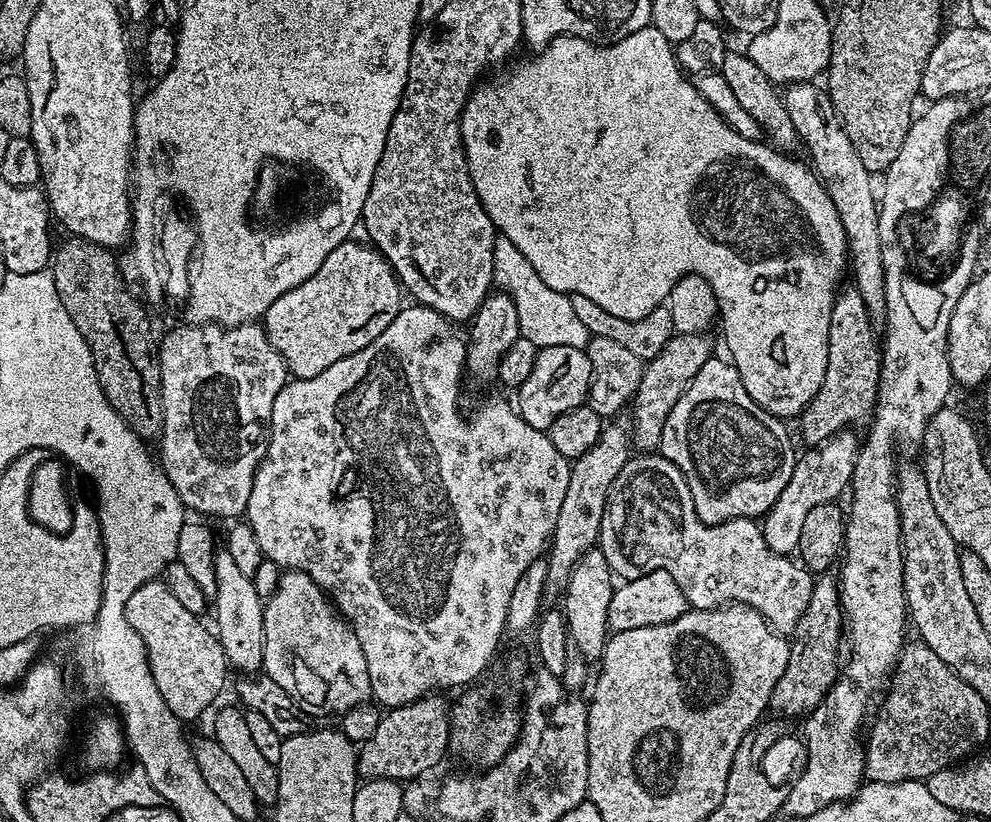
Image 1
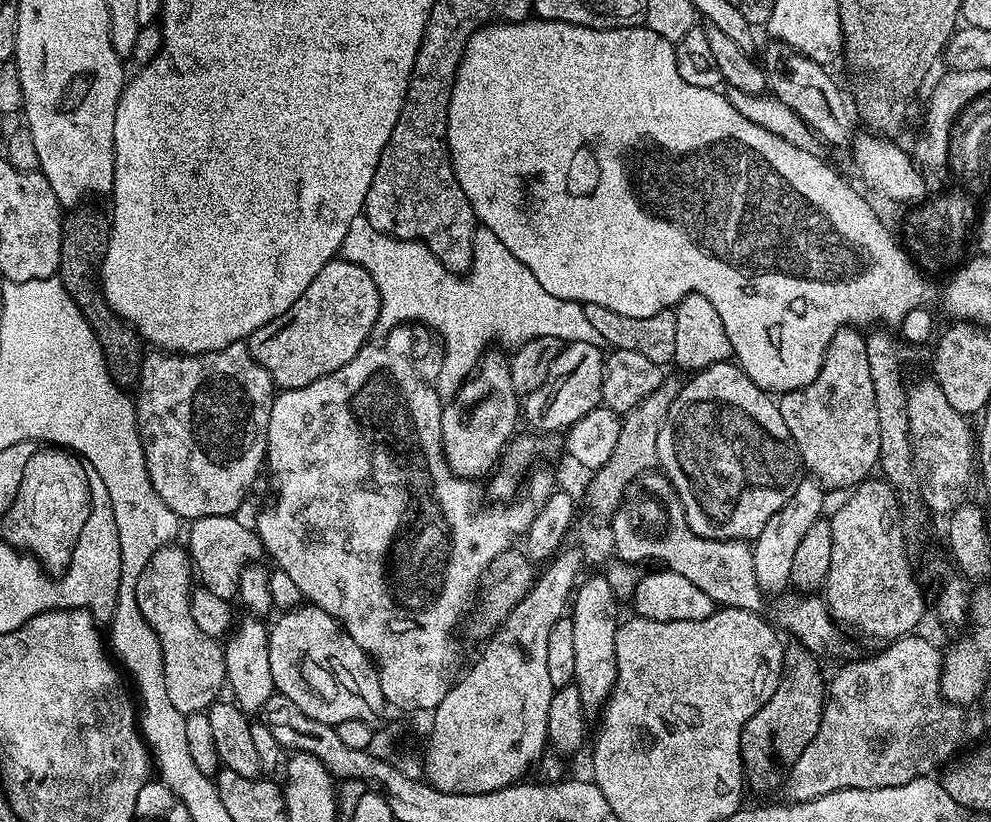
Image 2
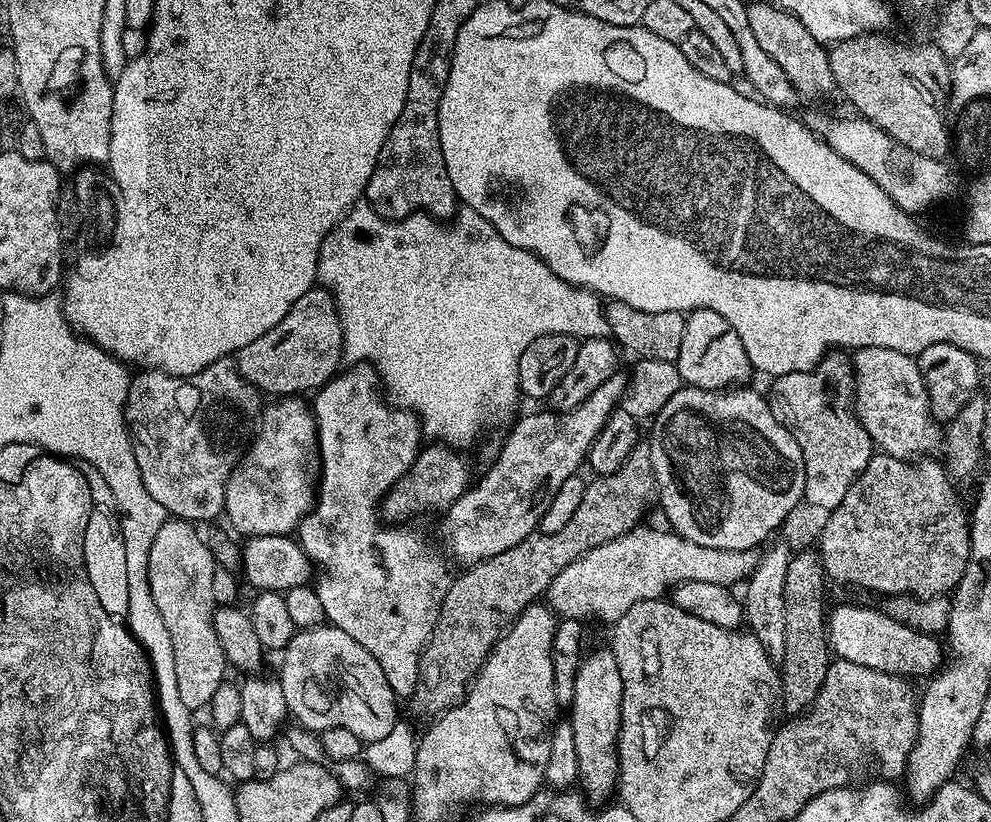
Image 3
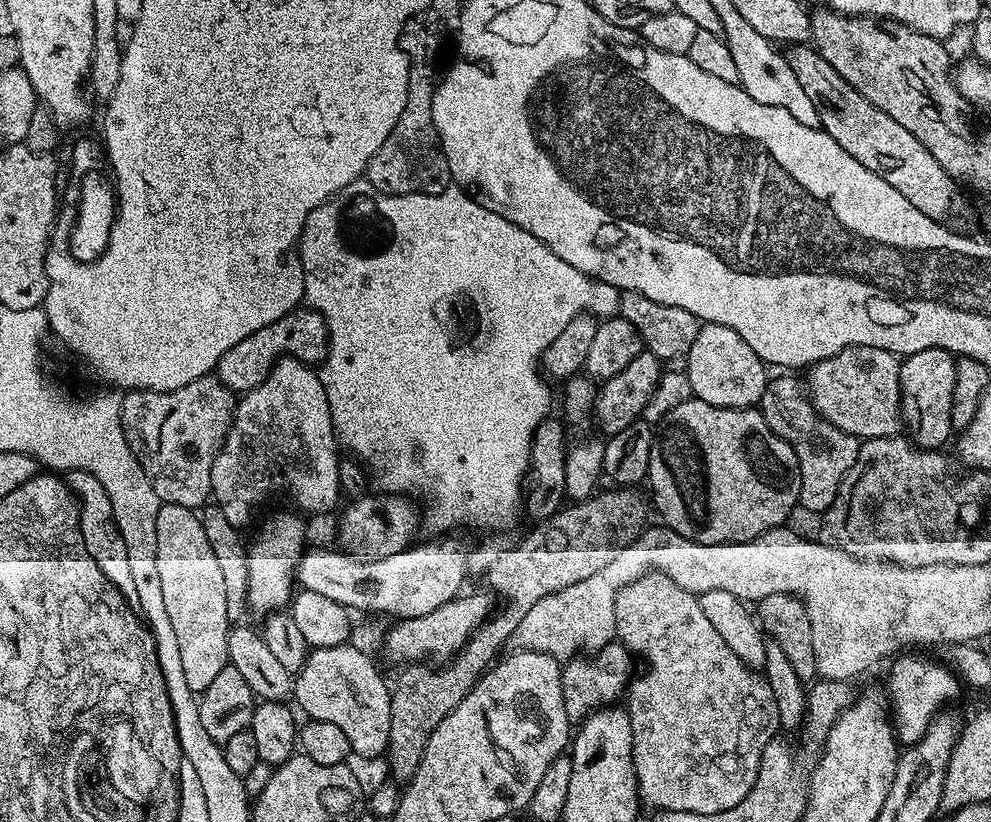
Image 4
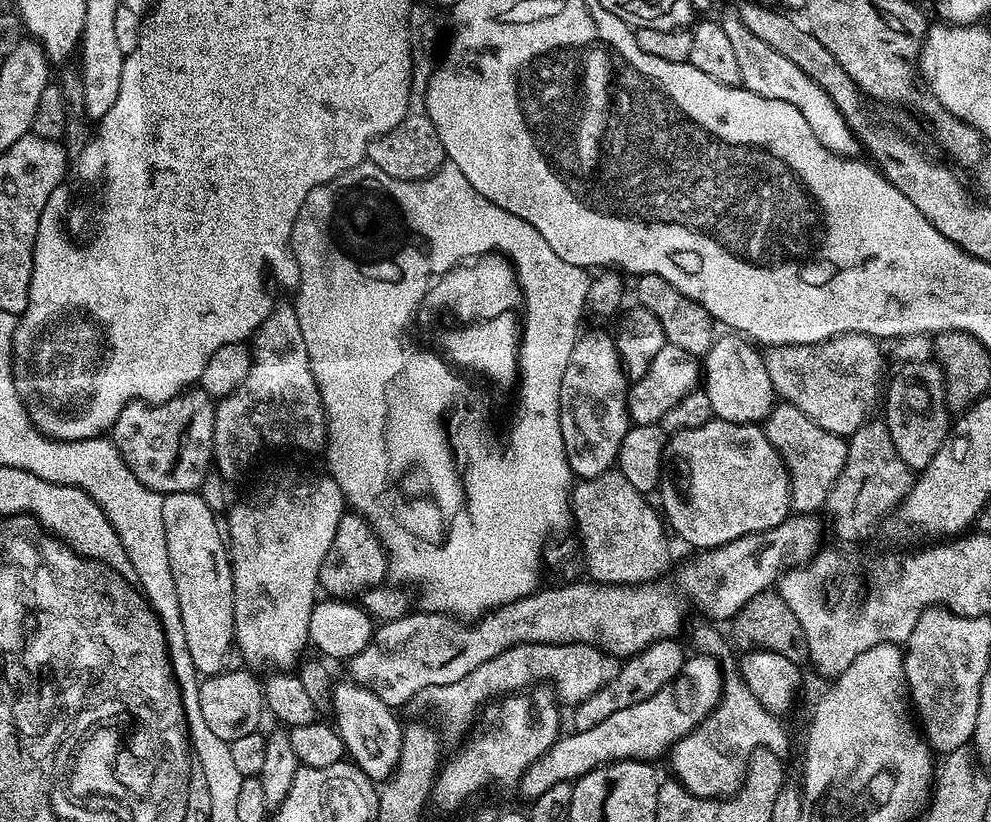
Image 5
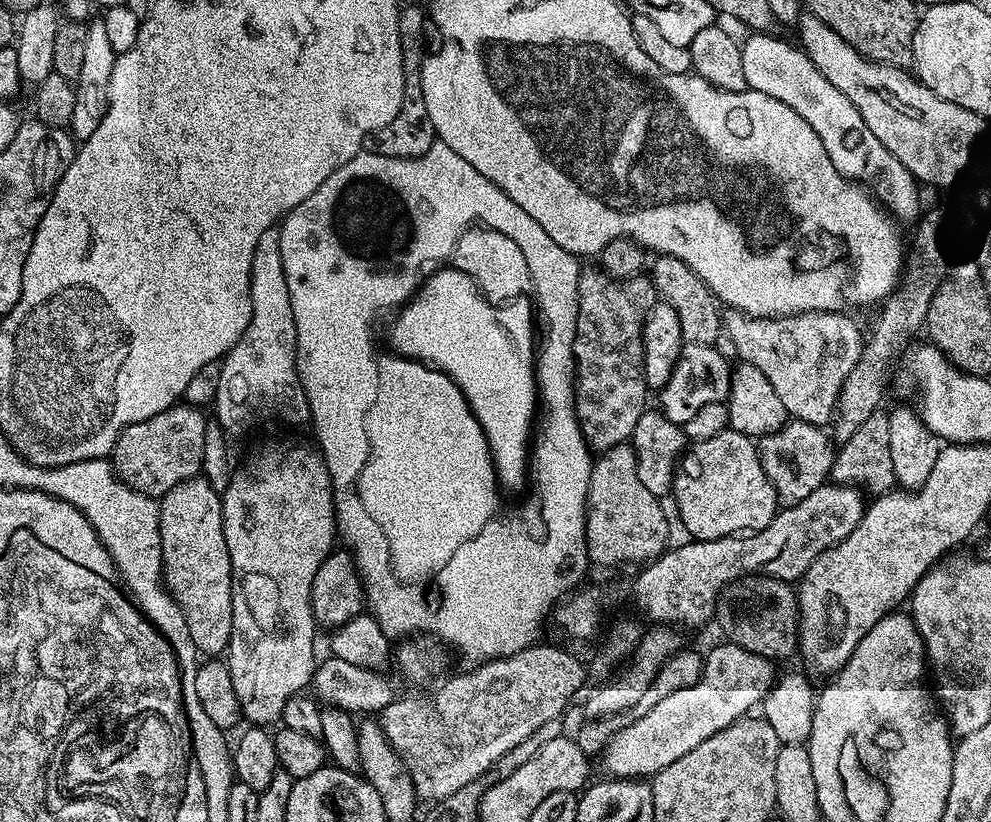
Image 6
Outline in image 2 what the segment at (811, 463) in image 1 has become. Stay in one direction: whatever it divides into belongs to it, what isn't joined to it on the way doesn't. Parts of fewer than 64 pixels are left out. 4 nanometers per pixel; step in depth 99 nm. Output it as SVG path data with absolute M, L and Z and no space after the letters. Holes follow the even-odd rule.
M801 479L798 490L794 490L794 498L790 498L790 502L786 502L786 506L782 506L782 510L778 510L778 514L774 514L770 522L766 522L766 526L762 526L762 534L758 534L751 545L754 572L761 592L780 594L789 587L790 566L794 566L794 553L806 535L806 530L810 530L810 526L814 526L814 522L821 519L823 512L820 511L824 508L824 496L825 489L815 480Z

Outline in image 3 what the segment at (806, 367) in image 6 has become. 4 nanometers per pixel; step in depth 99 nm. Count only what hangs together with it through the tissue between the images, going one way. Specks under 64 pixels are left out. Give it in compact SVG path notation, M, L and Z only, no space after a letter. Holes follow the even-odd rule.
M882 346L857 348L851 353L852 371L856 378L854 407L856 417L862 422L866 434L870 434L873 445L883 455L893 456L899 460L924 458L941 447L942 424L935 420L930 410L930 398L926 390L924 376L916 364L916 356L907 356L898 350L886 350Z

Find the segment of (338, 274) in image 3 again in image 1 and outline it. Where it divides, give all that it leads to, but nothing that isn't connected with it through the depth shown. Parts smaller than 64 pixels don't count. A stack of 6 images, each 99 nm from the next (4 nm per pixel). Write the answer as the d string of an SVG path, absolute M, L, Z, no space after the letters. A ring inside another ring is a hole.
M497 235L494 246L494 274L492 275L495 287L512 297L514 306L518 310L520 335L536 344L537 349L550 346L574 346L587 349L589 334L586 326L574 315L571 295L550 290L538 274L534 274L534 266L522 258L522 250L510 242L510 238Z

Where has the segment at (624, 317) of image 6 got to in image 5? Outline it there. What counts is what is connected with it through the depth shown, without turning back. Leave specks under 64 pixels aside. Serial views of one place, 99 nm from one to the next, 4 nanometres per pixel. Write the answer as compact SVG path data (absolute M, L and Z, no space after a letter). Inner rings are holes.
M581 331L576 338L576 345L570 354L570 362L566 366L566 374L562 374L562 390L560 391L560 425L562 426L562 442L566 450L566 462L570 464L570 470L573 477L580 480L589 480L590 478L598 478L598 474L609 471L615 465L616 455L622 444L622 438L626 438L630 427L628 418L628 390L630 381L624 375L624 368L620 365L620 356L616 352L616 342L611 335L608 336L604 332L584 332Z

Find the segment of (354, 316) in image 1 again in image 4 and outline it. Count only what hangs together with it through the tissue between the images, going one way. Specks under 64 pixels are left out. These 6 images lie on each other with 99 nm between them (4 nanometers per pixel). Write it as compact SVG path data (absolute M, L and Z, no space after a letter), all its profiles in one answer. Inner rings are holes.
M301 306L278 322L250 334L250 338L242 338L238 346L230 346L230 350L226 350L226 354L222 354L222 358L216 363L214 375L233 394L243 394L254 390L254 386L263 382L276 365L276 361L285 354L309 366L319 366L323 364L327 353L328 327L322 314L313 308Z

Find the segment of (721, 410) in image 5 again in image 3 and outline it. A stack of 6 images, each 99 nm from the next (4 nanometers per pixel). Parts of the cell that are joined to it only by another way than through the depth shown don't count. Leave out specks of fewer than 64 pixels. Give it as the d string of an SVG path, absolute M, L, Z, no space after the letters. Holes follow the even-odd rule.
M695 308L685 315L682 346L674 363L680 371L681 381L694 388L727 390L747 385L751 381L748 379L754 376L746 346L742 346L742 338L738 338L738 330L734 330L722 314L714 314L714 310L705 308Z

